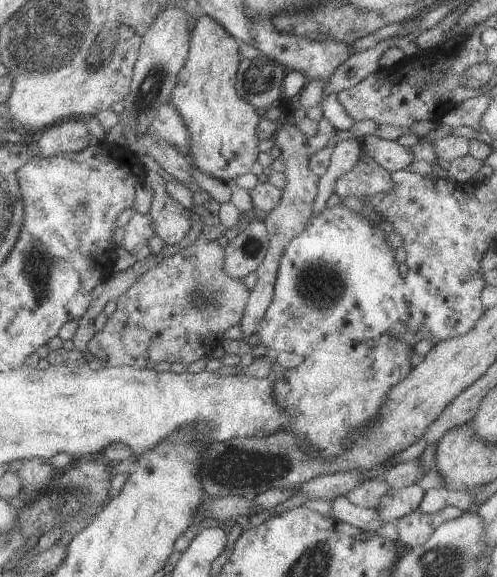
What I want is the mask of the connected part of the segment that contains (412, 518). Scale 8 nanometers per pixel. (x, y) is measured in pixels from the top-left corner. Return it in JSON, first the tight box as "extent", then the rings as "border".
{"extent":[393,506,463,548],"border":[[[455,506],[444,507],[434,514],[423,514],[417,509],[395,519],[393,523],[398,530],[398,540],[414,548],[423,545],[439,525],[458,518],[463,513]]]}

